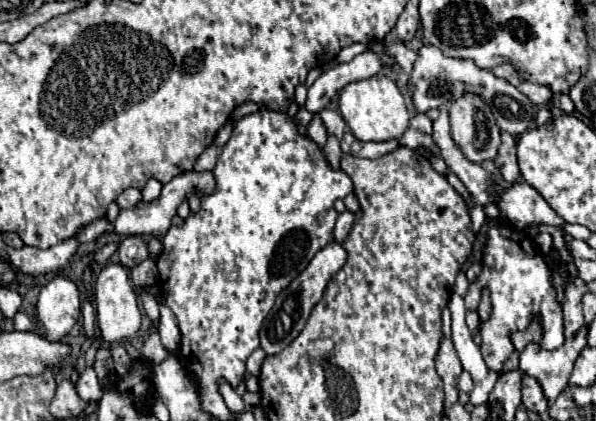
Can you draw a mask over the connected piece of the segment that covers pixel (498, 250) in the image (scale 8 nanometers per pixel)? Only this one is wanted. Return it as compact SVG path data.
M498 221L490 223L488 229L488 241L484 249L482 259L482 273L476 283L470 285L466 299L468 309L476 309L476 293L480 293L482 287L490 289L492 295L492 313L490 319L482 323L482 355L486 365L492 371L500 371L504 361L504 355L514 353L514 345L510 341L510 335L516 331L524 331L527 322L524 319L538 319L542 323L544 341L542 347L548 351L554 351L564 344L564 325L562 305L558 303L556 289L552 285L552 273L546 263L546 257L538 251L538 247L532 247L532 239L524 239L522 233L512 231L512 227L502 225Z

